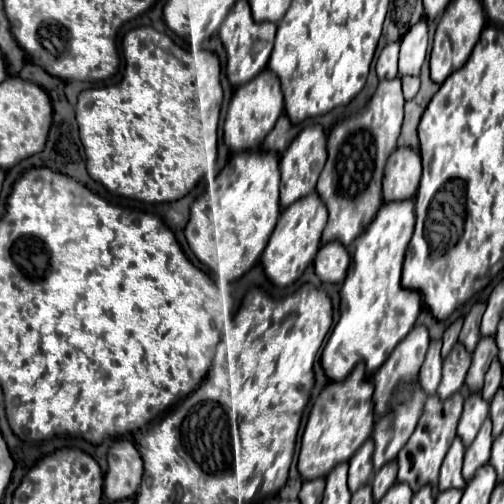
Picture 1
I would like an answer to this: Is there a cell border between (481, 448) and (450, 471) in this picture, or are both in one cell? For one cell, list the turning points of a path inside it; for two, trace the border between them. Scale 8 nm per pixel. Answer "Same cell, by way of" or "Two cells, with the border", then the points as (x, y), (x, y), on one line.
Two cells, with the border (466, 449), (462, 465), (462, 476), (464, 480), (466, 480), (466, 482)

